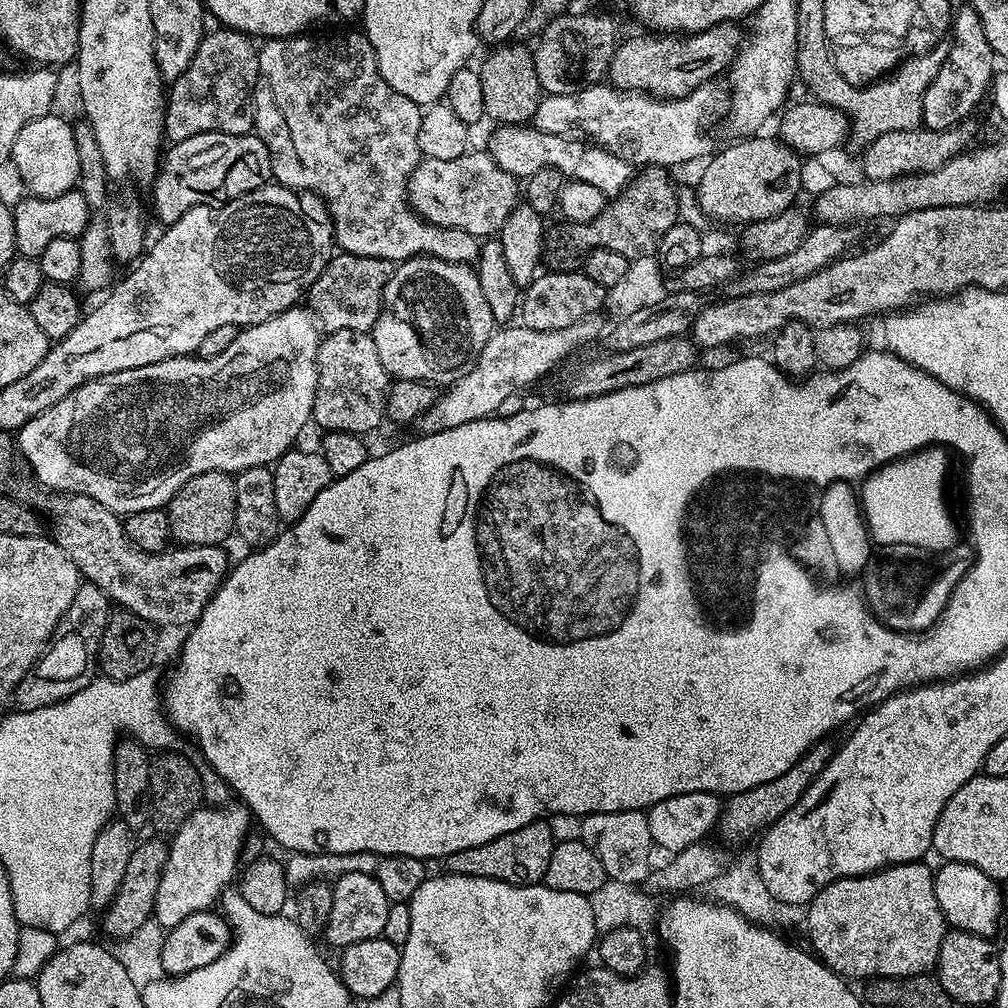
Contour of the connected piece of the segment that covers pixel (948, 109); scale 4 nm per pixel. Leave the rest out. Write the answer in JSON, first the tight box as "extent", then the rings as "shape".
{"extent":[922,6,994,131],"shape":[[[971,6],[964,8],[957,7],[955,9],[952,23],[950,25],[950,41],[952,45],[946,48],[944,52],[944,61],[938,70],[938,74],[924,91],[922,98],[922,124],[923,127],[934,131],[944,131],[947,128],[954,127],[967,121],[968,115],[975,110],[980,104],[980,99],[987,97],[990,92],[990,85],[994,75],[994,67],[992,68],[992,60],[994,61],[994,53],[990,42],[986,42],[986,32],[982,30],[980,19],[975,10]]]}

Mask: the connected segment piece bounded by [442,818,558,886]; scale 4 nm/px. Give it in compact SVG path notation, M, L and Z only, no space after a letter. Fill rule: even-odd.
M541 818L533 824L522 826L522 830L510 830L510 834L502 834L502 838L482 842L482 846L458 850L443 857L443 871L453 876L490 878L507 884L539 884L546 874L546 866L550 866L550 854L558 843L557 837L552 837L552 828L547 823L551 824L547 819Z

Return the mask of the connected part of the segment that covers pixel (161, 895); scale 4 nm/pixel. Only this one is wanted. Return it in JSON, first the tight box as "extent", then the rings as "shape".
{"extent":[152,803,254,929],"shape":[[[235,803],[224,804],[221,808],[195,808],[190,818],[186,818],[171,837],[166,866],[152,907],[155,923],[160,923],[161,929],[178,926],[178,922],[182,922],[182,918],[190,918],[190,914],[209,911],[231,885],[228,883],[232,875],[233,880],[237,875],[236,863],[248,836],[248,823],[251,825],[254,817],[244,803]]]}

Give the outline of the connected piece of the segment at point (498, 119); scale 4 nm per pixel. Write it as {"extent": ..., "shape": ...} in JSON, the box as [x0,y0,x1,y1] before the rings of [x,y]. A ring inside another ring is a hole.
{"extent":[478,42,542,126],"shape":[[[510,42],[505,46],[497,47],[490,56],[484,60],[484,65],[479,65],[478,71],[482,78],[482,102],[486,102],[485,117],[496,126],[506,124],[527,125],[535,117],[542,99],[542,89],[538,82],[538,70],[534,70],[532,48],[524,42]]]}

